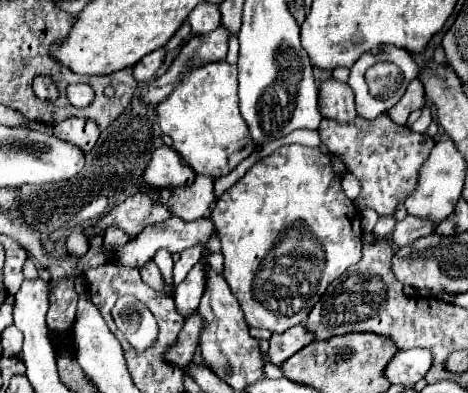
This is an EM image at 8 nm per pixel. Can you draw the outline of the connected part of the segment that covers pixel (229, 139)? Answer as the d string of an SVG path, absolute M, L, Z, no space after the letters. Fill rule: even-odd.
M227 61L207 63L207 65L189 69L183 75L181 83L171 91L171 95L157 105L157 119L159 119L161 131L173 139L175 151L181 153L191 163L195 173L211 175L211 177L227 175L253 151L253 141L251 141L249 129L239 113L237 65L229 65Z

